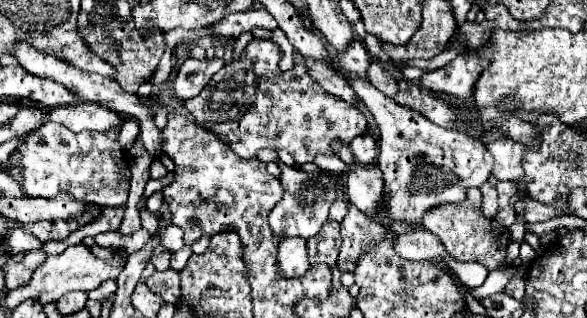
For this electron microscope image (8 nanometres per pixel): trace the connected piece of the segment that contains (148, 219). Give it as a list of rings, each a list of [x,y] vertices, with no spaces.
[[[145,204],[138,205],[138,213],[140,213],[142,227],[144,227],[146,231],[150,231],[150,233],[156,233],[156,231],[158,231],[158,219],[156,219],[156,215],[150,213],[150,211],[146,209]]]

